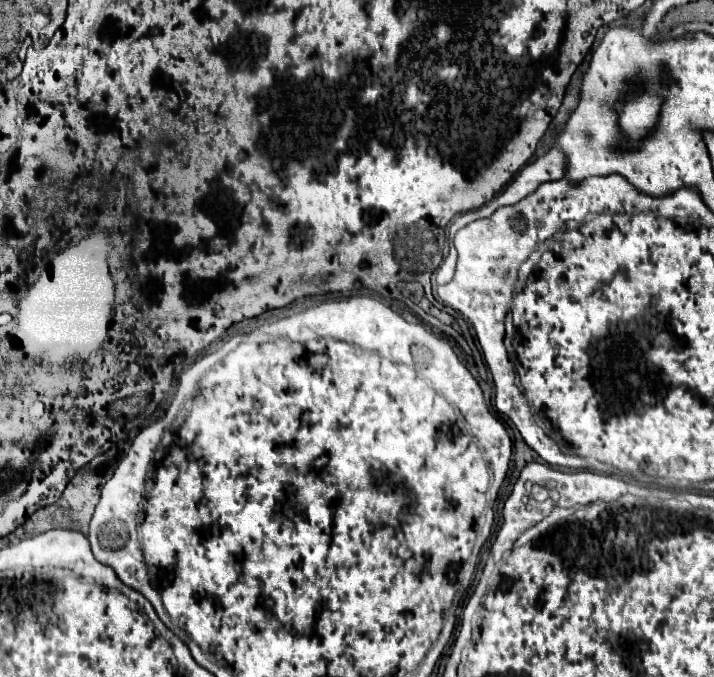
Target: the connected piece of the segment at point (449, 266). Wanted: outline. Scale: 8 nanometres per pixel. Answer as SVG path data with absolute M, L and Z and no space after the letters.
M452 248L450 254L446 256L446 260L444 260L444 262L438 266L438 270L436 270L436 282L438 282L438 284L450 282L452 276L454 276L454 268L456 268L456 250Z

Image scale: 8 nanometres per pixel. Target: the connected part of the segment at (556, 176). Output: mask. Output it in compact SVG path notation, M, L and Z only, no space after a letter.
M558 146L550 148L544 156L540 156L536 162L530 162L528 166L524 166L510 184L506 184L506 188L494 196L488 204L484 204L482 208L478 210L472 210L472 212L466 212L466 214L460 214L450 230L448 230L448 238L450 238L450 248L452 248L452 238L456 234L458 228L474 222L474 220L480 220L480 218L488 218L496 208L500 206L508 206L508 204L516 204L518 200L526 198L528 194L532 194L538 184L542 182L550 182L550 180L560 180L566 176L566 170L568 170L568 160L566 156L562 154L562 150Z

